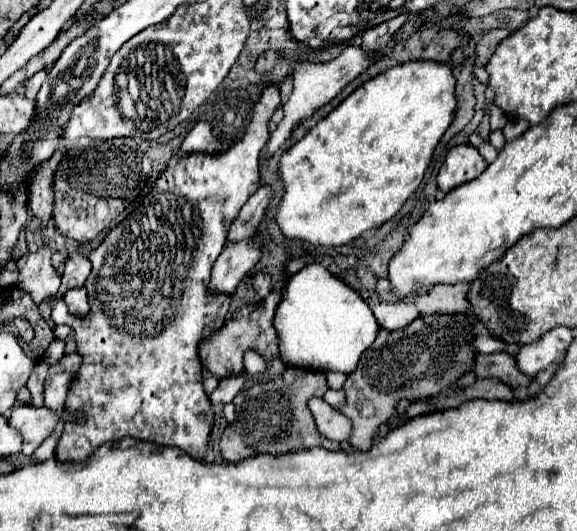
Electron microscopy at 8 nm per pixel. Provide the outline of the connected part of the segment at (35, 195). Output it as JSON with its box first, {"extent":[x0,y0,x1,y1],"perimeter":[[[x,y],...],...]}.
{"extent":[28,149,64,229],"perimeter":[[[56,149],[56,153],[48,161],[44,161],[44,165],[40,165],[40,169],[36,169],[36,173],[32,173],[28,181],[28,209],[32,211],[32,215],[42,219],[40,229],[46,227],[46,221],[52,215],[52,177],[58,161],[62,161],[62,155],[64,149]]]}

